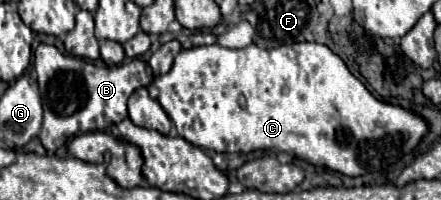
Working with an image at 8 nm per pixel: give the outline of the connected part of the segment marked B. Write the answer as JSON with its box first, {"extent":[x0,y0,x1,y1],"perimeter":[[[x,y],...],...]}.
{"extent":[33,43,153,153],"perimeter":[[[43,43],[33,51],[33,67],[43,101],[43,127],[39,139],[47,153],[53,153],[79,133],[113,129],[127,117],[129,95],[153,81],[151,67],[141,59],[129,59],[115,67],[97,67],[91,61],[63,55],[57,47]]]}

